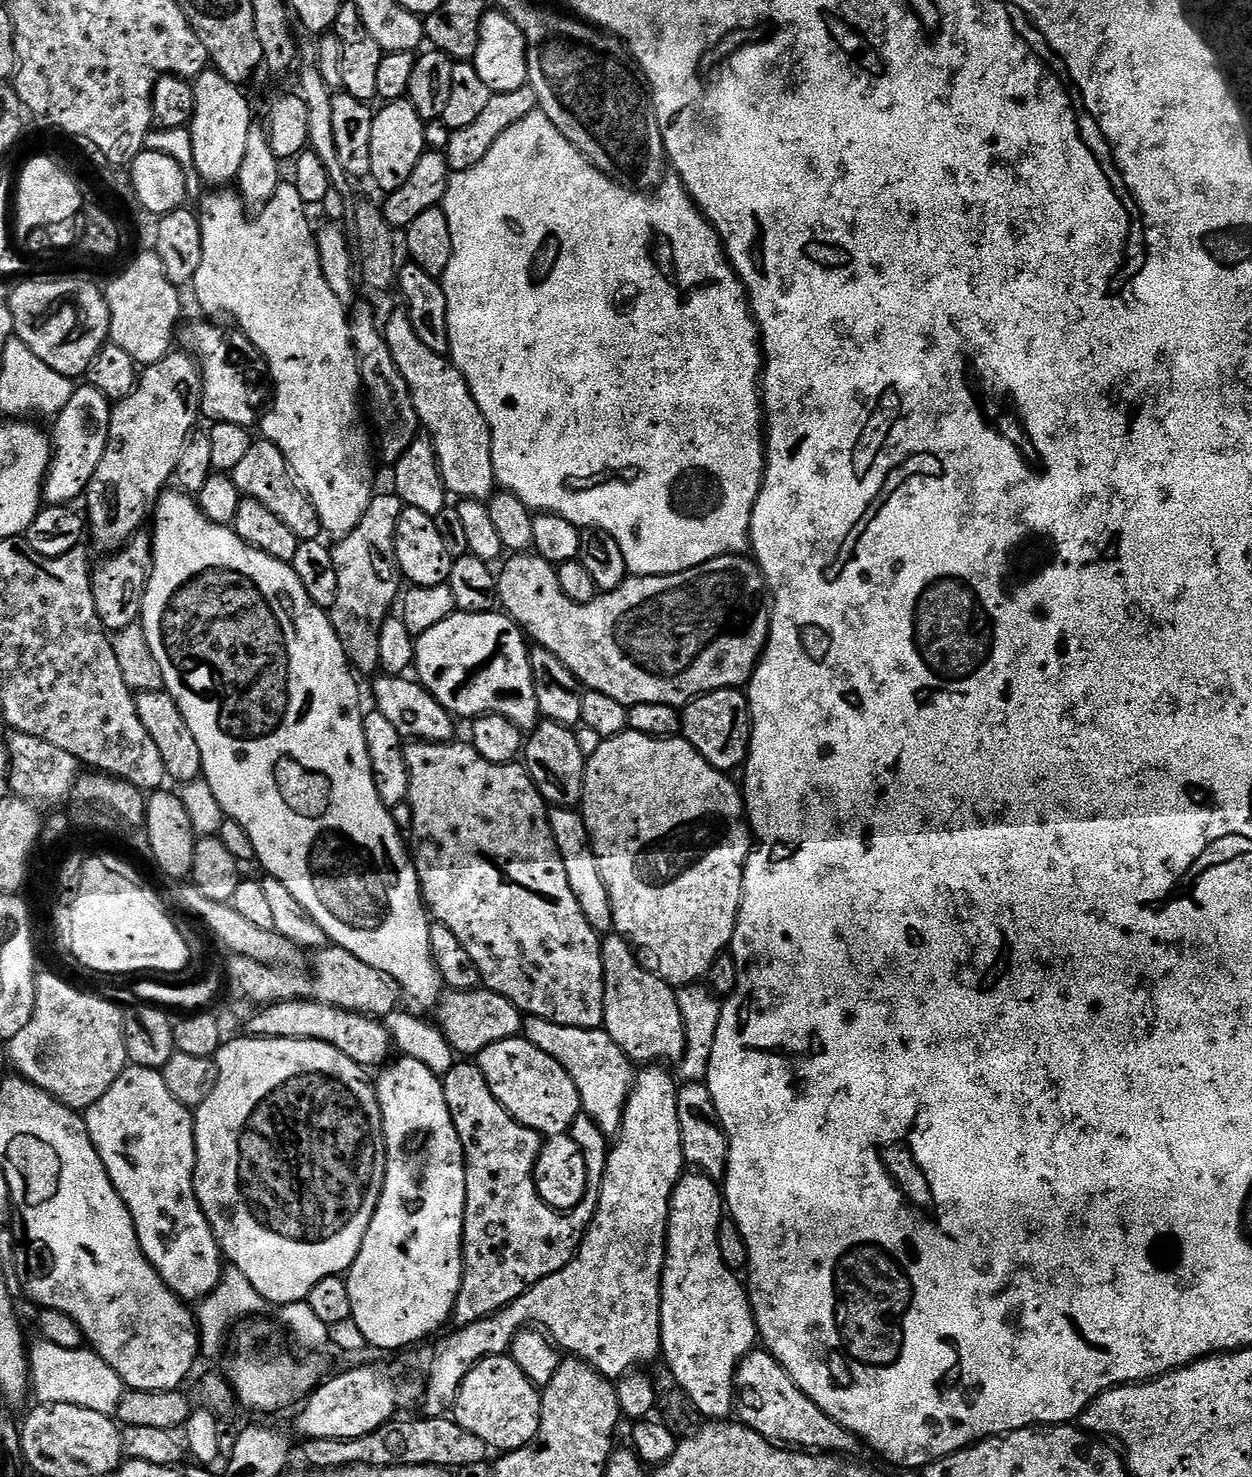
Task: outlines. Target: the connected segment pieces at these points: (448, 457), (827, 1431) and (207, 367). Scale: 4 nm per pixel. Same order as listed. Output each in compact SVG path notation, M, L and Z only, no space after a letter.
M397 310L390 313L388 321L383 321L382 331L402 378L406 378L423 431L431 436L436 448L436 460L440 463L440 477L444 479L445 489L460 500L487 501L497 487L492 435L478 402L474 402L470 394L466 378L448 356L439 356L434 354L434 350L422 346L418 334L414 334L414 326L410 326L407 312Z
M753 1350L736 1368L738 1420L777 1446L809 1454L852 1454L857 1437L834 1422L790 1378L790 1374L766 1350Z
M196 320L188 325L185 323L178 332L179 347L198 357L200 380L203 384L203 415L208 415L212 422L234 422L238 426L251 429L257 423L258 412L256 416L256 408L250 400L252 388L248 385L248 376L232 361L228 336L216 325L219 323L204 320Z

